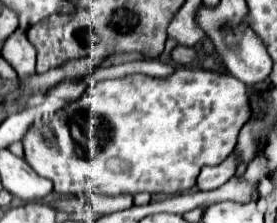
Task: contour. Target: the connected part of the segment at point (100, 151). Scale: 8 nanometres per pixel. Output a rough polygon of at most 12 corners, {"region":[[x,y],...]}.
{"region":[[95,81],[31,125],[61,195],[177,195],[233,151],[247,87]]}

